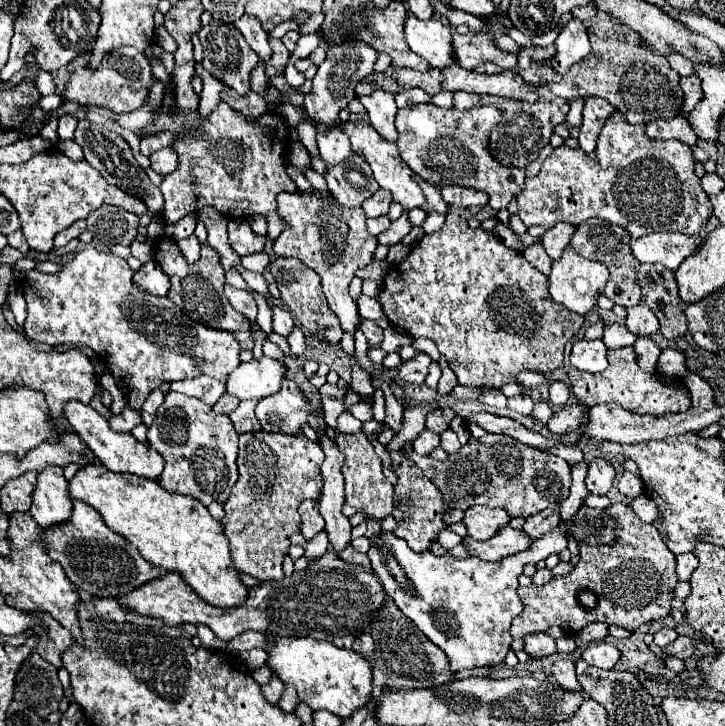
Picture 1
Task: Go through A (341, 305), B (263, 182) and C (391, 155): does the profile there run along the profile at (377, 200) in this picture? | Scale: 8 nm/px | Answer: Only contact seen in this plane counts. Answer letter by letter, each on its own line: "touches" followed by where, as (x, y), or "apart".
A: touches (364, 211)
B: apart
C: touches (388, 192)

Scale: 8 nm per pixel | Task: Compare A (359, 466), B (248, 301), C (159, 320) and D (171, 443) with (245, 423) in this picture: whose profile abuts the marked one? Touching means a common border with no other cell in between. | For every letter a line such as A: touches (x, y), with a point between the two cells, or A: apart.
A: apart
B: apart
C: apart
D: touches (232, 425)

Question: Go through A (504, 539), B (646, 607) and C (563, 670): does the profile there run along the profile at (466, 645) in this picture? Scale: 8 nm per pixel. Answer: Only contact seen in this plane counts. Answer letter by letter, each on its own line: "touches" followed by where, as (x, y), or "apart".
A: touches (495, 561)
B: touches (519, 614)
C: apart

